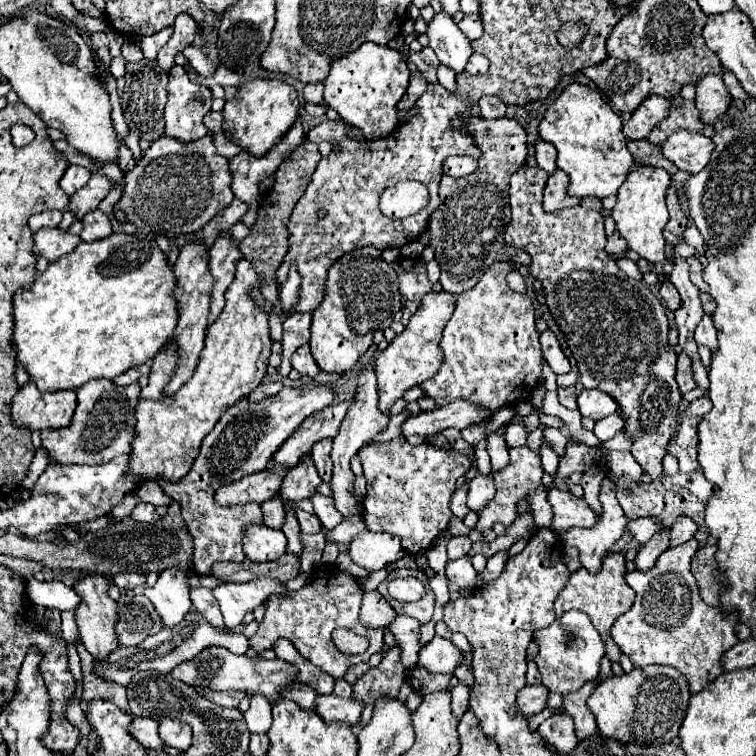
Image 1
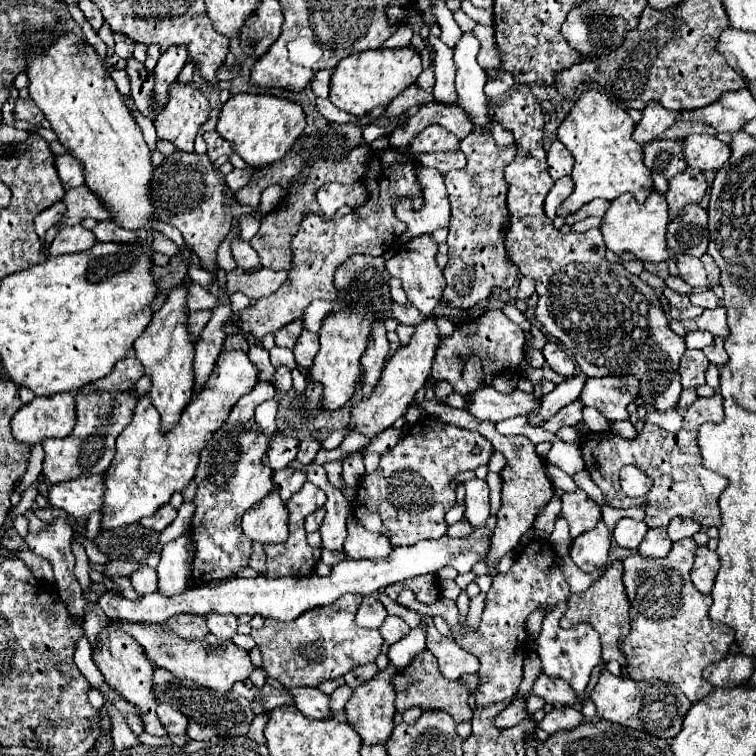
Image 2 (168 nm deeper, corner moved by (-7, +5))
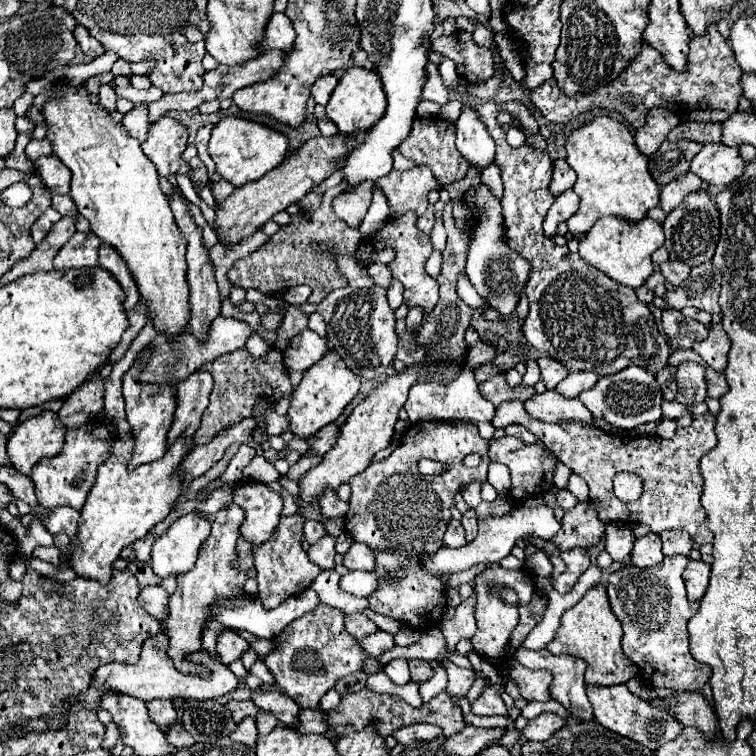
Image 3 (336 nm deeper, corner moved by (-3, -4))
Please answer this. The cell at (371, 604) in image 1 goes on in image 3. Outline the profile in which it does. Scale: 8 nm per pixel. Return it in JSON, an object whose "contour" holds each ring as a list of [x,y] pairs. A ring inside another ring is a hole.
{"contour":[[[351,614],[351,616],[347,616],[345,618],[345,628],[357,640],[361,640],[361,638],[365,638],[365,636],[369,636],[369,634],[379,630],[377,624],[373,620],[369,620],[365,614]]]}

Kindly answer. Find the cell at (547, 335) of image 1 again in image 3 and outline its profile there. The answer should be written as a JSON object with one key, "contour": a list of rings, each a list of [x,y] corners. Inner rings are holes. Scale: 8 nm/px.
{"contour":[[[541,356],[541,358],[537,360],[537,364],[539,364],[539,368],[541,368],[543,382],[545,382],[545,386],[547,386],[549,390],[553,390],[553,388],[569,374],[567,368],[565,368],[561,362],[557,362],[557,360],[549,358],[549,356]]]}

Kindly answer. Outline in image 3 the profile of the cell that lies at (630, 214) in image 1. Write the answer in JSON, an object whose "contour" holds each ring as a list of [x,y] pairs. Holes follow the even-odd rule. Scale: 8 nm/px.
{"contour":[[[609,216],[597,220],[597,224],[579,240],[579,254],[597,270],[605,272],[619,284],[639,288],[653,274],[651,254],[663,246],[663,228],[653,218],[643,218],[639,222],[621,220],[619,216]]]}

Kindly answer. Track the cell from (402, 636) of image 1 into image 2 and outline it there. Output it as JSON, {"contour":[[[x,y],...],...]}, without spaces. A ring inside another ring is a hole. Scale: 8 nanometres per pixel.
{"contour":[[[387,617],[379,627],[379,633],[387,645],[393,645],[395,641],[403,639],[409,631],[411,631],[409,625],[401,617]]]}

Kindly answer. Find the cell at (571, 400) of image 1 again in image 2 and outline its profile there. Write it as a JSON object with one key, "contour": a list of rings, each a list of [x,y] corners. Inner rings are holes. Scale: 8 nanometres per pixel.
{"contour":[[[575,401],[573,405],[567,405],[567,407],[563,407],[561,411],[557,411],[551,419],[547,419],[541,427],[545,429],[545,431],[549,431],[549,433],[557,433],[561,427],[565,427],[565,425],[577,425],[579,421],[581,421],[581,403],[579,401]]]}

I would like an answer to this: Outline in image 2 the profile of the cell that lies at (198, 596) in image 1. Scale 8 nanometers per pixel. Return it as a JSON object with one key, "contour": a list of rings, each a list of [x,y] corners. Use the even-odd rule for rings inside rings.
{"contour":[[[207,615],[207,627],[219,639],[231,639],[237,633],[237,617],[233,617],[233,615]]]}

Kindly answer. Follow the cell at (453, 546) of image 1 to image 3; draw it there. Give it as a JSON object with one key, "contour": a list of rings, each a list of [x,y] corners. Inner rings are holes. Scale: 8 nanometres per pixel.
{"contour":[[[451,520],[451,522],[449,522],[443,542],[445,542],[445,546],[451,546],[451,548],[459,548],[459,546],[467,544],[465,532],[463,532],[463,526],[461,526],[459,520]]]}

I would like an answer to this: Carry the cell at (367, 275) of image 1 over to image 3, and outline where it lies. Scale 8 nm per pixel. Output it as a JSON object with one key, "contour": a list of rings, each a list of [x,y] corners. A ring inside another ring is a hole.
{"contour":[[[329,348],[329,352],[305,372],[301,384],[295,388],[293,400],[287,412],[289,428],[297,436],[311,438],[313,434],[319,432],[319,428],[339,418],[343,408],[357,396],[359,386],[361,386],[359,376],[353,374],[351,368],[347,368],[347,364],[341,360],[341,356],[337,356],[337,352],[333,352],[333,348]]]}

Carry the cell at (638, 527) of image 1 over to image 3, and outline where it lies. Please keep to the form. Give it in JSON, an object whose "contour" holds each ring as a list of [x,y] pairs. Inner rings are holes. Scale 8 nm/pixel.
{"contour":[[[607,524],[605,530],[605,548],[611,554],[611,558],[615,562],[627,562],[631,552],[633,552],[633,542],[635,542],[635,534],[633,534],[633,526],[629,524]]]}

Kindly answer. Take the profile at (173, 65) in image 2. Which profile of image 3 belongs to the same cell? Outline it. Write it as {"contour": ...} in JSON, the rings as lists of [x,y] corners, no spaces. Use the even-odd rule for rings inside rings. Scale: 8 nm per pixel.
{"contour":[[[141,102],[141,104],[135,104],[135,108],[131,112],[127,112],[123,116],[123,122],[121,122],[131,136],[135,136],[139,142],[145,142],[147,140],[147,134],[149,134],[149,106],[147,102]]]}

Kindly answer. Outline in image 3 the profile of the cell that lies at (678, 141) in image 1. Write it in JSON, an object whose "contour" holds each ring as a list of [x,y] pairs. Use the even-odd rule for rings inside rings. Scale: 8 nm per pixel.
{"contour":[[[703,144],[701,152],[691,162],[691,170],[713,186],[727,186],[743,174],[743,166],[745,162],[737,148],[725,144]]]}

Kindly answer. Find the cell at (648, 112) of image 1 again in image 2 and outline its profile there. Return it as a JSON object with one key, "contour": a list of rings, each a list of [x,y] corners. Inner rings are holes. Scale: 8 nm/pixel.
{"contour":[[[649,103],[643,109],[643,119],[633,131],[633,139],[641,145],[647,145],[661,137],[675,121],[681,119],[681,111],[671,111],[661,107],[661,103]]]}

